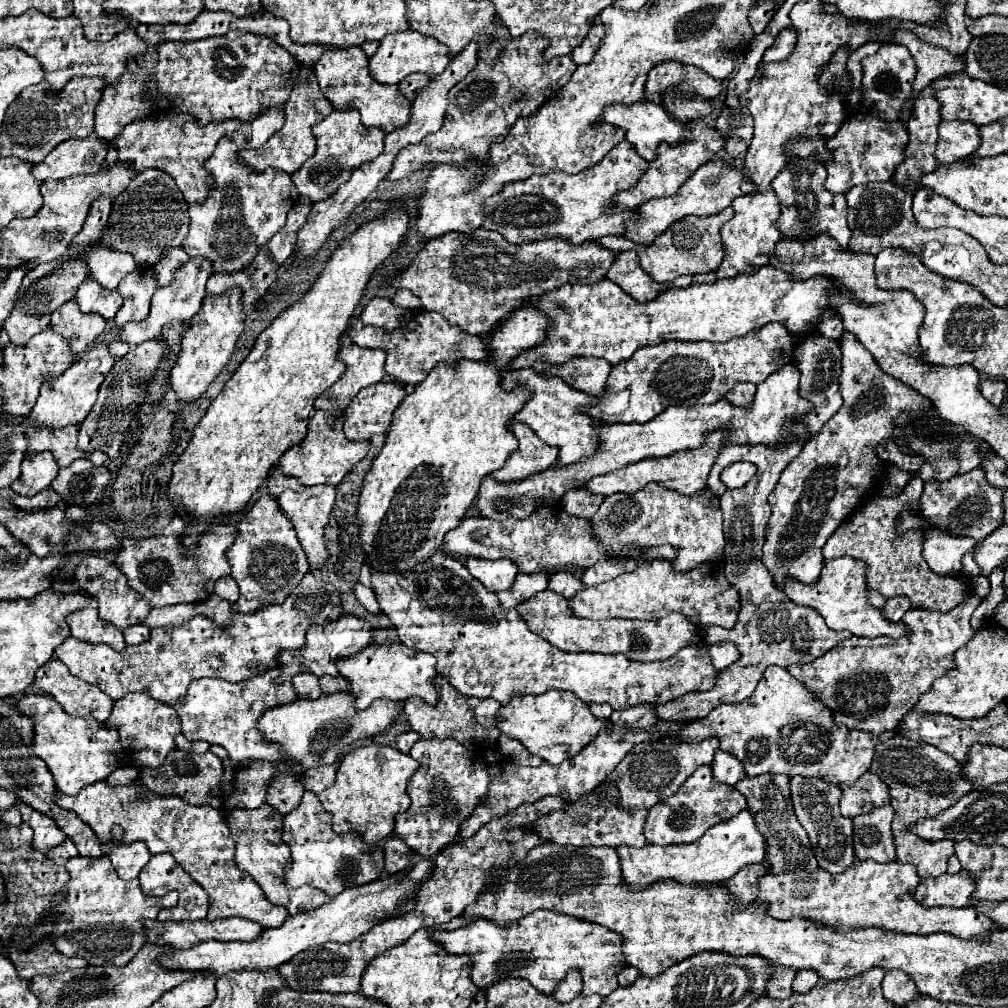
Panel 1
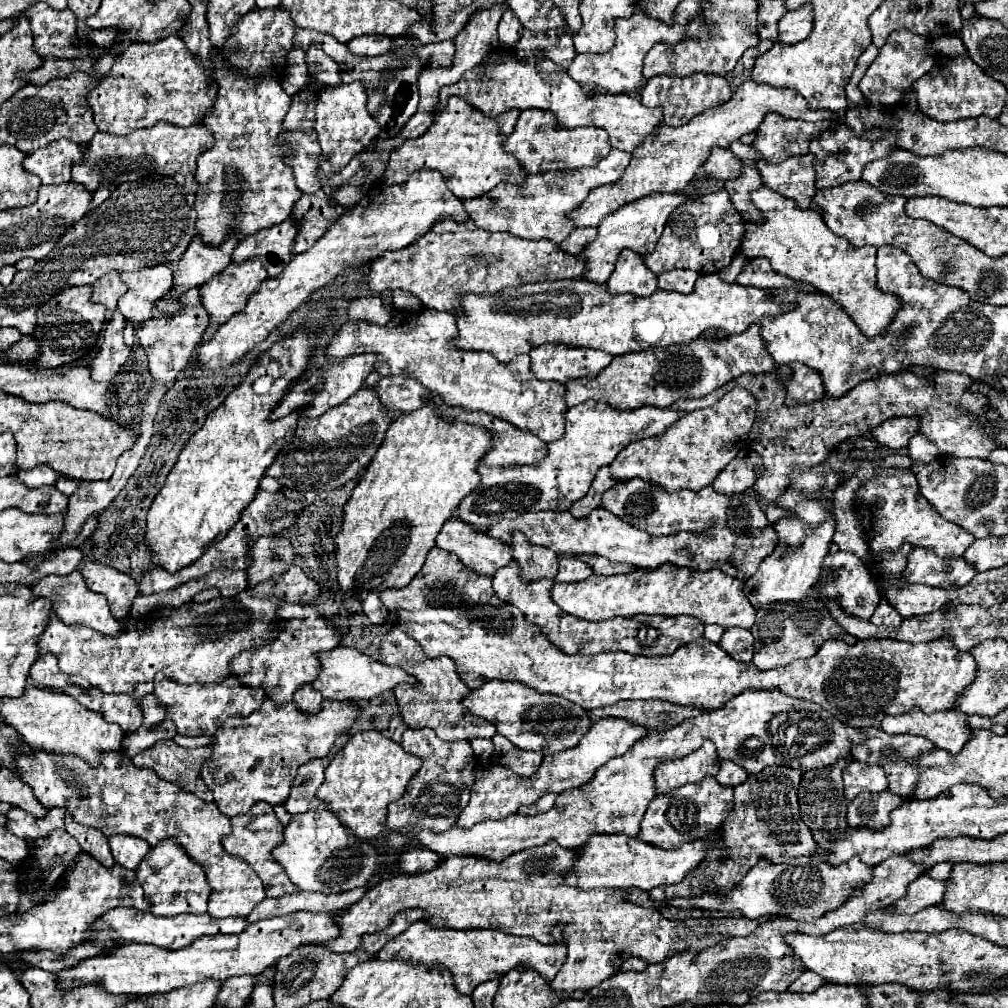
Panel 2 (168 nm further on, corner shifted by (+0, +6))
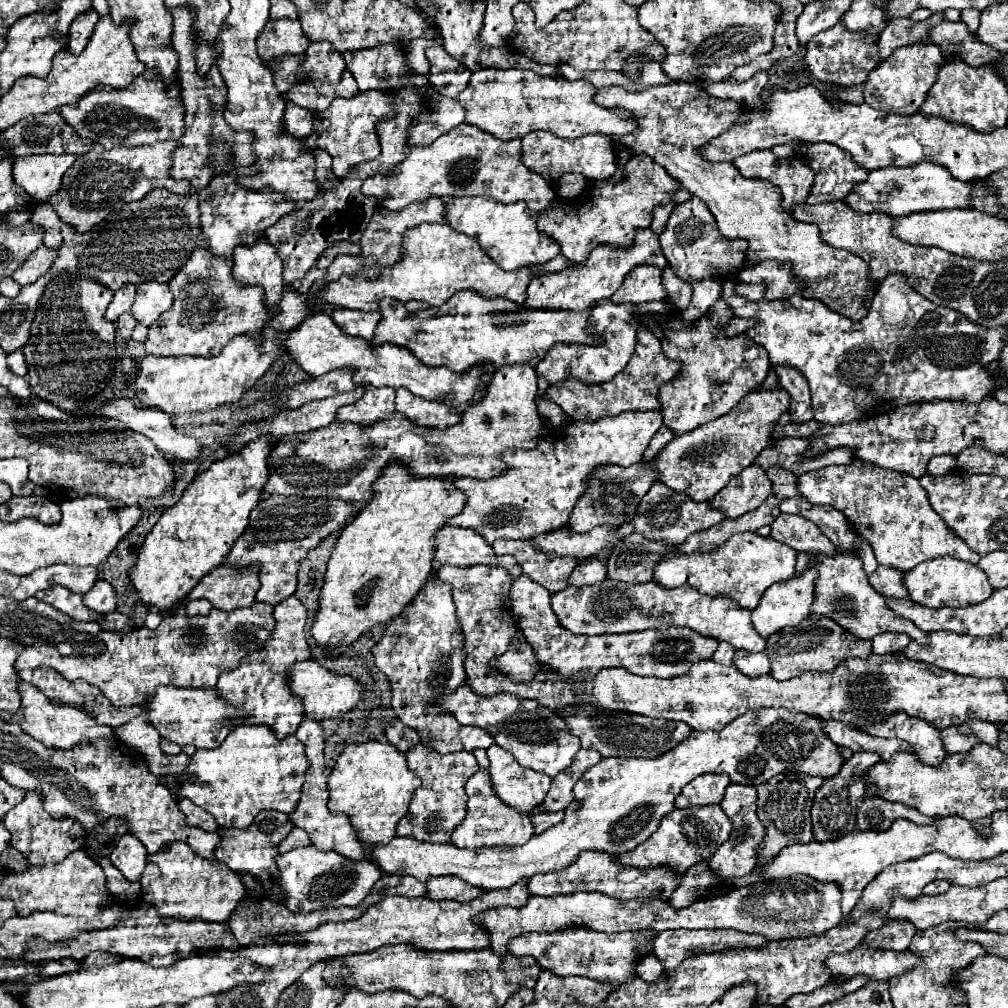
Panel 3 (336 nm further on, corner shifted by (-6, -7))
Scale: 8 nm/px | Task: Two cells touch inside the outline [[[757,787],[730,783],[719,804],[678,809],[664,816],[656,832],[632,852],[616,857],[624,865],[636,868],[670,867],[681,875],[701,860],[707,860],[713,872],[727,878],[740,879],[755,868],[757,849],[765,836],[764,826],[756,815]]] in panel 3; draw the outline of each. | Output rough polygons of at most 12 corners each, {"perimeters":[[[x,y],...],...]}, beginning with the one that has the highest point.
{"perimeters":[[[730,783],[720,806],[730,838],[708,865],[740,879],[755,868],[765,836],[757,787]],[[720,803],[662,818],[624,865],[683,875],[730,838]]]}

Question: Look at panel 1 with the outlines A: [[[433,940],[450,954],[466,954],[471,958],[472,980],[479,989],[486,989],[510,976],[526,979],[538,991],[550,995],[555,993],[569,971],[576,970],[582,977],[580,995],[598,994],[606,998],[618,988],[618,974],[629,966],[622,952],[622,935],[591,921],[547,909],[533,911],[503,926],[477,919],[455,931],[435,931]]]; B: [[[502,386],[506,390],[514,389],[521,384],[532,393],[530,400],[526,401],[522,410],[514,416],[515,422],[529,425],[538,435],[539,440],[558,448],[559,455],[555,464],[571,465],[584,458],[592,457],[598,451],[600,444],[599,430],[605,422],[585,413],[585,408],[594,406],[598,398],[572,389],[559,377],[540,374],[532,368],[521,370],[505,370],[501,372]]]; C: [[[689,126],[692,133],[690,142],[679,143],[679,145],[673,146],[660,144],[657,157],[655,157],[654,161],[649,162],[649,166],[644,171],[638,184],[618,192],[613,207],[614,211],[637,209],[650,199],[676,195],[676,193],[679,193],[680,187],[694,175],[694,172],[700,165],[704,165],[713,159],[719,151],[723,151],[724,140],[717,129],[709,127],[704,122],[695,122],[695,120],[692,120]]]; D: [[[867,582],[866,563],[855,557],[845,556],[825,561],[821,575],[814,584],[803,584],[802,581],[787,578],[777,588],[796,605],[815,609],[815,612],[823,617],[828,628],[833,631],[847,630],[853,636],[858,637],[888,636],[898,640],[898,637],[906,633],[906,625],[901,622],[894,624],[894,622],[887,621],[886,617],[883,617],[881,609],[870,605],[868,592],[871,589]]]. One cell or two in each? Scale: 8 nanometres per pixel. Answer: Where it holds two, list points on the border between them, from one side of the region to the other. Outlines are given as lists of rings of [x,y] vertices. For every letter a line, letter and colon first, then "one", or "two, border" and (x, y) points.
A: one
B: one
C: one
D: one

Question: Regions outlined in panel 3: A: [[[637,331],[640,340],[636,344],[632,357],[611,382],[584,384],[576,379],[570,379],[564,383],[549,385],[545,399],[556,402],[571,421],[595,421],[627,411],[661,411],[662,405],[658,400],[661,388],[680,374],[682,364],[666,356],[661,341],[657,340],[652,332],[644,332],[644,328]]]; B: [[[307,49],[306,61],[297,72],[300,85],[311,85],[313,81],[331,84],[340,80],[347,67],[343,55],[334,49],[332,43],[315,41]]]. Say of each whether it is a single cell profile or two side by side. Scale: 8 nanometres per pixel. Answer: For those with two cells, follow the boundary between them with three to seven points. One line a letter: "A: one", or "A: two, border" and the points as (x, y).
A: one
B: one

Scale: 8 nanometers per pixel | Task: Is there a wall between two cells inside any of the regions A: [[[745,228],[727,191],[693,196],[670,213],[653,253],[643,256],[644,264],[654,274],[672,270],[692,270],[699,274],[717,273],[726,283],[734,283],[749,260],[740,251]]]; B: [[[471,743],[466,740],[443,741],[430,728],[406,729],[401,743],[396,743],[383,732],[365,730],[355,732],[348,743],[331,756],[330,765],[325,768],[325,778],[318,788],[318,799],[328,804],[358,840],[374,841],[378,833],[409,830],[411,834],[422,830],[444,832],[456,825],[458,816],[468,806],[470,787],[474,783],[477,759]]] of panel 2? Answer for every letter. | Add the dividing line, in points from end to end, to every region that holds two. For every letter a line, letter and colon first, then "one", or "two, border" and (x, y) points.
A: two, border (739, 249), (731, 261), (717, 273)
B: two, border (400, 743), (407, 752), (420, 759), (420, 766), (401, 796), (387, 806), (386, 830)

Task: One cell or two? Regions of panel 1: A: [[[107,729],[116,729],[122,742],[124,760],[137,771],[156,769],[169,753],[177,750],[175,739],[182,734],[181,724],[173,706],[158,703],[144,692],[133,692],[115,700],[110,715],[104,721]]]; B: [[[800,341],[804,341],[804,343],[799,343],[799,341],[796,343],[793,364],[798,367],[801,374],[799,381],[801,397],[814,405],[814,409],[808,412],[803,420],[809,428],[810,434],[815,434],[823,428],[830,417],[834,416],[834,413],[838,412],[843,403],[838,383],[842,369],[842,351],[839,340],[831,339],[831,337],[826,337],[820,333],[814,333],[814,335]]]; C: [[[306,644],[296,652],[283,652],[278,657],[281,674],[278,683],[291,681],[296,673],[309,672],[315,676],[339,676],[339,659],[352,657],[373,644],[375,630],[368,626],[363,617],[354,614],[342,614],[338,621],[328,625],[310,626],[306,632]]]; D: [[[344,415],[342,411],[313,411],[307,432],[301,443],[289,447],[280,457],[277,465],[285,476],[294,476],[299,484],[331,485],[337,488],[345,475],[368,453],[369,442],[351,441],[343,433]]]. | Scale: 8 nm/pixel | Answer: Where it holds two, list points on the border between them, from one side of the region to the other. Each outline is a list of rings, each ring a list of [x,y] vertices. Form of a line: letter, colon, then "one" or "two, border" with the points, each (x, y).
A: one
B: one
C: one
D: one

